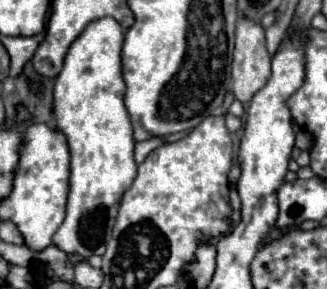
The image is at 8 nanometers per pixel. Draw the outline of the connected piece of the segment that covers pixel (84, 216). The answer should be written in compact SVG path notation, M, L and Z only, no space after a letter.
M100 18L86 26L86 30L78 36L78 40L70 46L64 68L54 82L54 118L56 130L66 136L70 148L70 192L66 202L66 218L62 226L56 230L52 244L64 250L66 254L78 254L82 260L98 254L102 256L106 244L112 236L112 228L116 222L118 206L124 190L132 184L136 176L134 162L134 138L132 124L128 120L128 112L124 108L124 80L120 76L120 48L122 48L124 30L120 24L110 18Z

